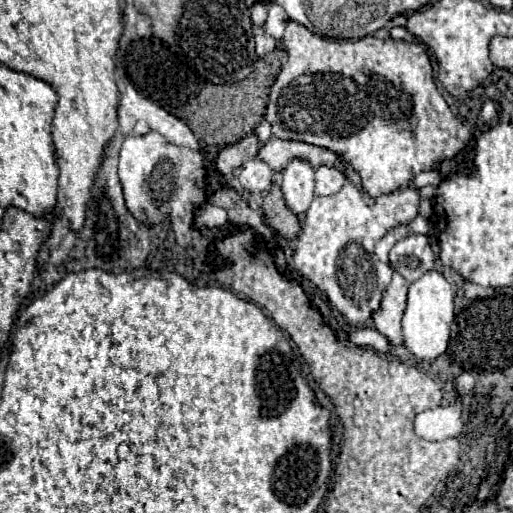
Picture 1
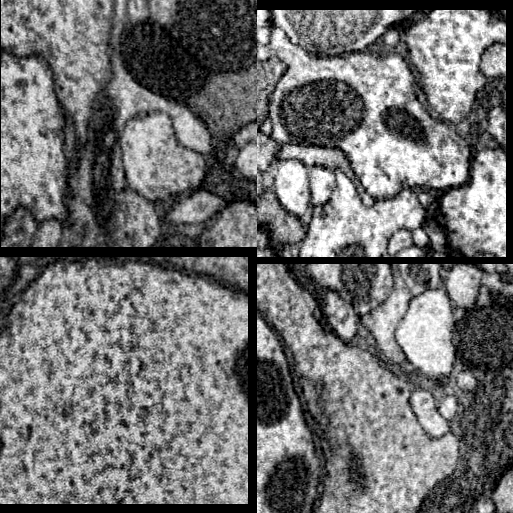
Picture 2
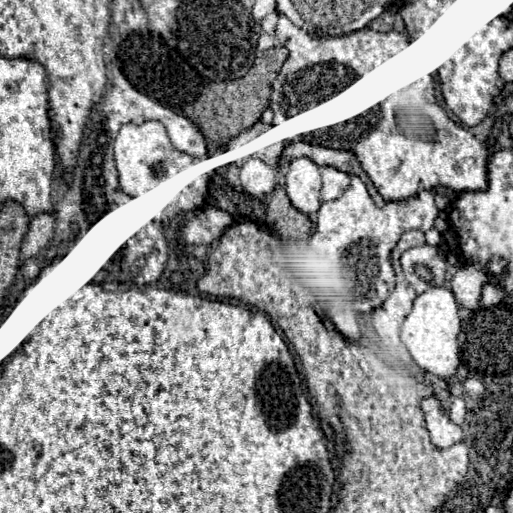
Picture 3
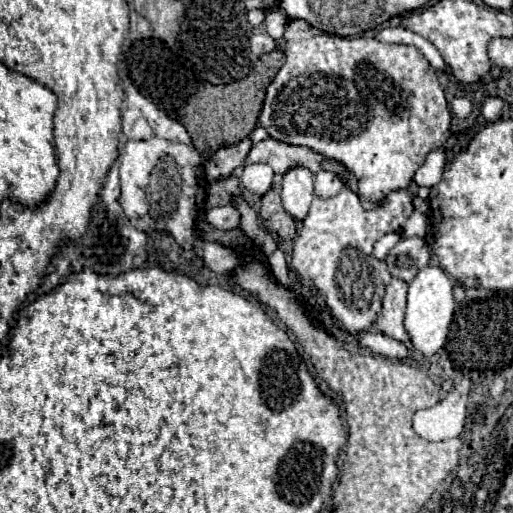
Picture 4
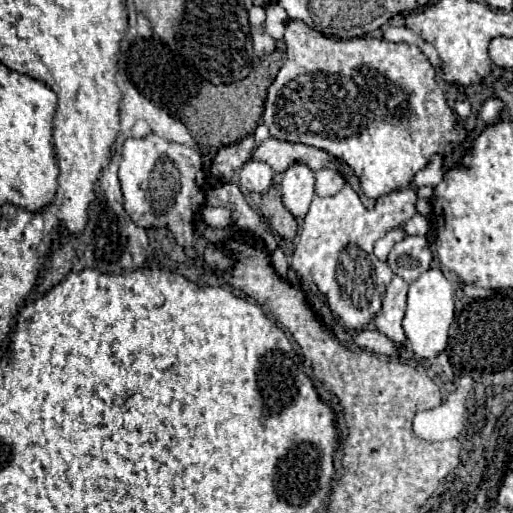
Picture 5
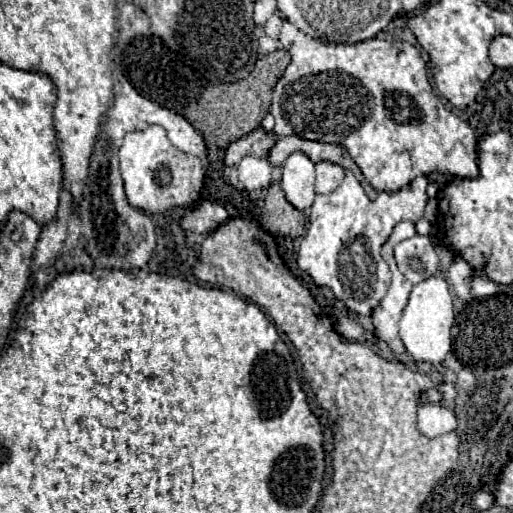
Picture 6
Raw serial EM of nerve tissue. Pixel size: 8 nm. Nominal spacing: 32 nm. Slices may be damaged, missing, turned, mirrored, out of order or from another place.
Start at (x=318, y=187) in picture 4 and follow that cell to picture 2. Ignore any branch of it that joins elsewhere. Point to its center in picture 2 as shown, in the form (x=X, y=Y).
(x=322, y=179)

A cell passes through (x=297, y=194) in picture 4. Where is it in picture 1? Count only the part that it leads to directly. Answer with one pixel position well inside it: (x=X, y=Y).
(x=298, y=176)

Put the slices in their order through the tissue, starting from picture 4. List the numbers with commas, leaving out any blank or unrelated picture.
4, 5, 1, 6, 3, 2

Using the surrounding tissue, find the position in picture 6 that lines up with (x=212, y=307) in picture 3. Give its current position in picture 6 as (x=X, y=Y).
(x=201, y=292)

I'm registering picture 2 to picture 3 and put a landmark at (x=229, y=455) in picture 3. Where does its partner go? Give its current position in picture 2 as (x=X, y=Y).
(x=212, y=435)

